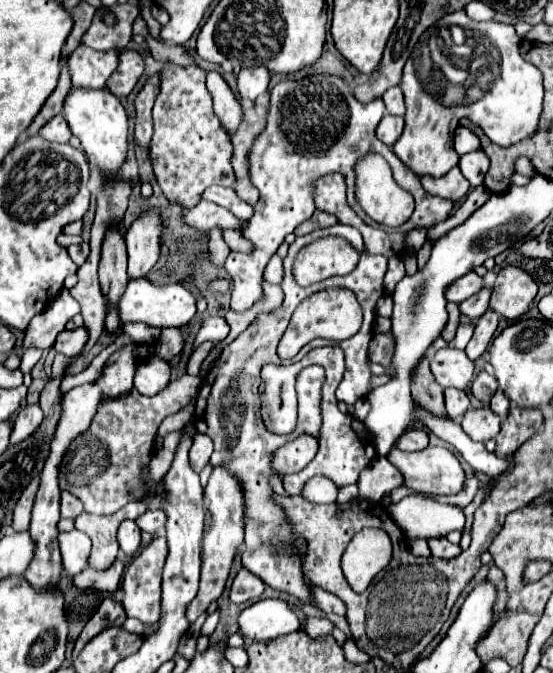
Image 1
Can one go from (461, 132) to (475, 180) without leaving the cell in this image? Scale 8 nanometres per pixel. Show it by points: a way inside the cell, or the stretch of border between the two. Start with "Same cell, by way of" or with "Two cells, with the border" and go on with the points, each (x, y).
Two cells, with the border (460, 156), (481, 149)

